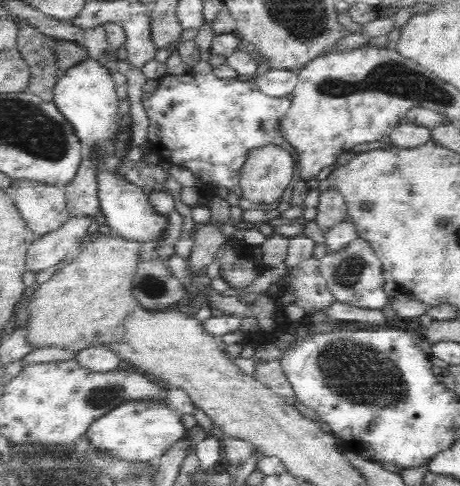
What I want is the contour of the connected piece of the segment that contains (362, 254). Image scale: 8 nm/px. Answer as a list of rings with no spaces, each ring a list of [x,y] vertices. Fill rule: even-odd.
[[[356,238],[336,252],[329,253],[319,260],[319,271],[332,291],[335,302],[350,304],[358,308],[382,310],[390,303],[391,297],[384,291],[385,273],[383,266],[366,240]]]

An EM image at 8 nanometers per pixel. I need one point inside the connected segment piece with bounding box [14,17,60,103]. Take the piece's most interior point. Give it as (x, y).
(36, 49)

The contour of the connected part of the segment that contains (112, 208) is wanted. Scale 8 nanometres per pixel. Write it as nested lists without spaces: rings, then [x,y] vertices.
[[[102,170],[96,174],[98,181],[99,210],[102,212],[105,223],[110,227],[115,236],[120,236],[126,241],[136,241],[142,245],[154,246],[165,234],[167,218],[159,215],[149,203],[148,195],[143,188],[136,184],[128,184],[122,176],[116,176],[112,170]]]

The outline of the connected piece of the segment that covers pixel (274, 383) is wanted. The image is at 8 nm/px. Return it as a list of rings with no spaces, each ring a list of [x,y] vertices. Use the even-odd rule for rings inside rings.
[[[258,359],[255,364],[253,377],[262,384],[282,397],[286,404],[294,407],[296,404],[296,397],[294,389],[286,377],[286,373],[282,370],[282,365],[278,360],[261,360]]]

